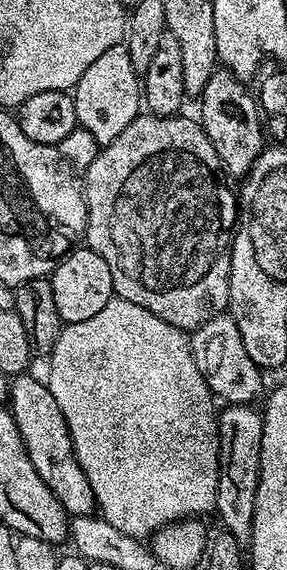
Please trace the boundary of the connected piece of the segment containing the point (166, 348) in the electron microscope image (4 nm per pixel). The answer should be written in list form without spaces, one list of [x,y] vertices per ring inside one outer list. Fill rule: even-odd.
[[[113,295],[110,303],[106,303],[102,311],[98,311],[98,315],[82,319],[82,323],[65,324],[61,328],[58,343],[54,343],[50,360],[52,362],[48,365],[48,377],[46,376],[48,390],[54,395],[58,408],[62,410],[62,415],[66,419],[72,450],[86,479],[90,481],[90,491],[94,491],[99,516],[103,517],[106,523],[110,523],[110,527],[118,527],[118,531],[126,535],[144,539],[172,521],[196,519],[204,515],[200,513],[211,514],[215,510],[220,474],[220,436],[216,426],[218,405],[214,400],[214,394],[208,389],[206,379],[202,379],[202,371],[198,371],[198,363],[194,363],[192,343],[185,330],[166,323],[166,319],[158,319],[158,315],[150,315],[150,311],[146,311],[146,307],[138,307],[138,303],[130,303]]]

